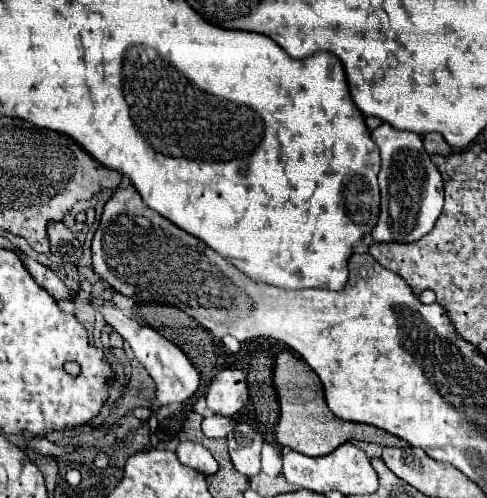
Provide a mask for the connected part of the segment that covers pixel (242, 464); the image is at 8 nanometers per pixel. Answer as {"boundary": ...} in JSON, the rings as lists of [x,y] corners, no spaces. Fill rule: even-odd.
{"boundary":[[[237,424],[227,436],[229,456],[237,472],[251,478],[261,472],[261,444],[263,438],[249,424]]]}

